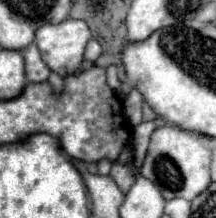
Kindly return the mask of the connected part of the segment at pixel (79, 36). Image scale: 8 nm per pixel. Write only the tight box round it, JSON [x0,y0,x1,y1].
[35,20,93,76]

